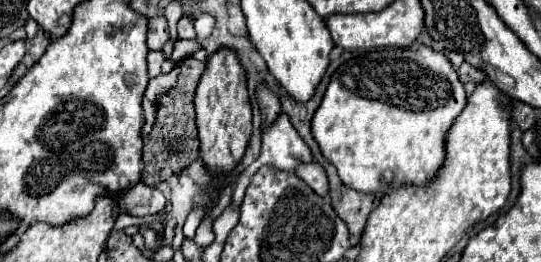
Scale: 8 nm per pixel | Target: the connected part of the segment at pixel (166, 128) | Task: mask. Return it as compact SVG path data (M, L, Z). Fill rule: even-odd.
M187 57L181 65L179 83L167 95L157 101L157 121L149 135L143 137L143 175L141 181L145 185L157 185L165 181L175 171L191 165L199 157L199 137L195 127L195 109L193 109L193 95L199 83L199 77L205 71L205 63Z

